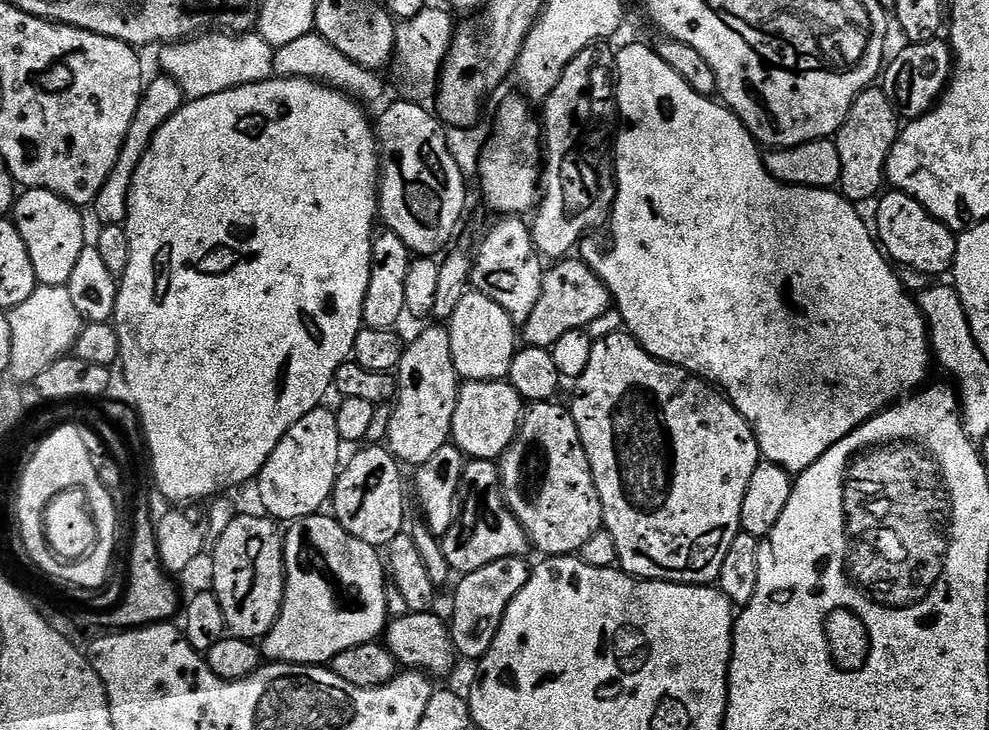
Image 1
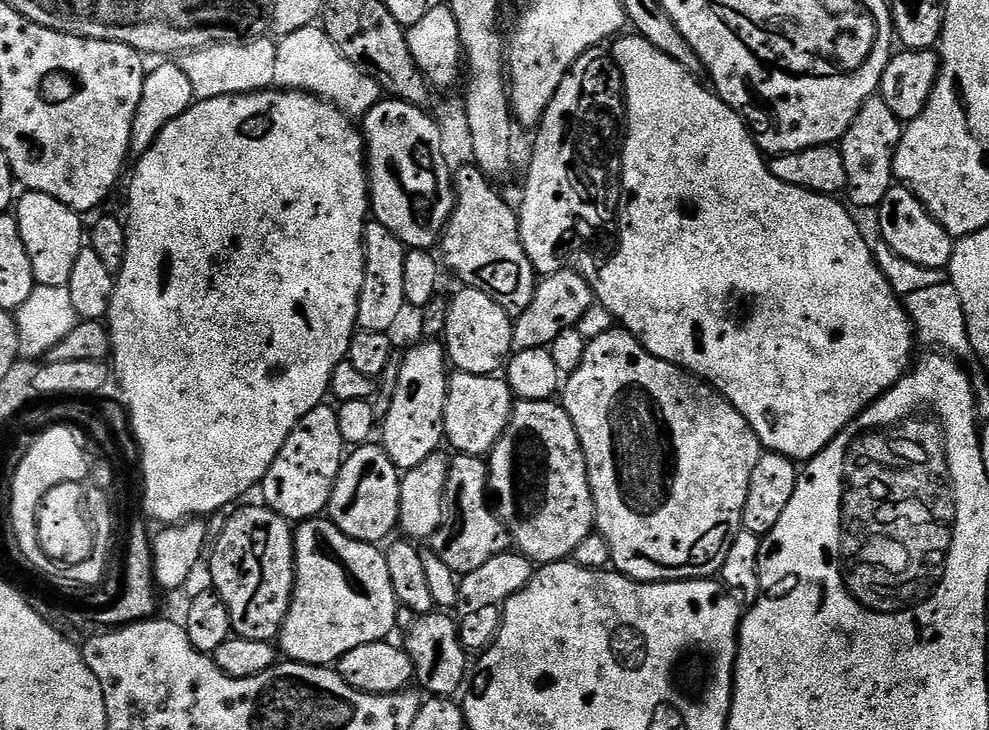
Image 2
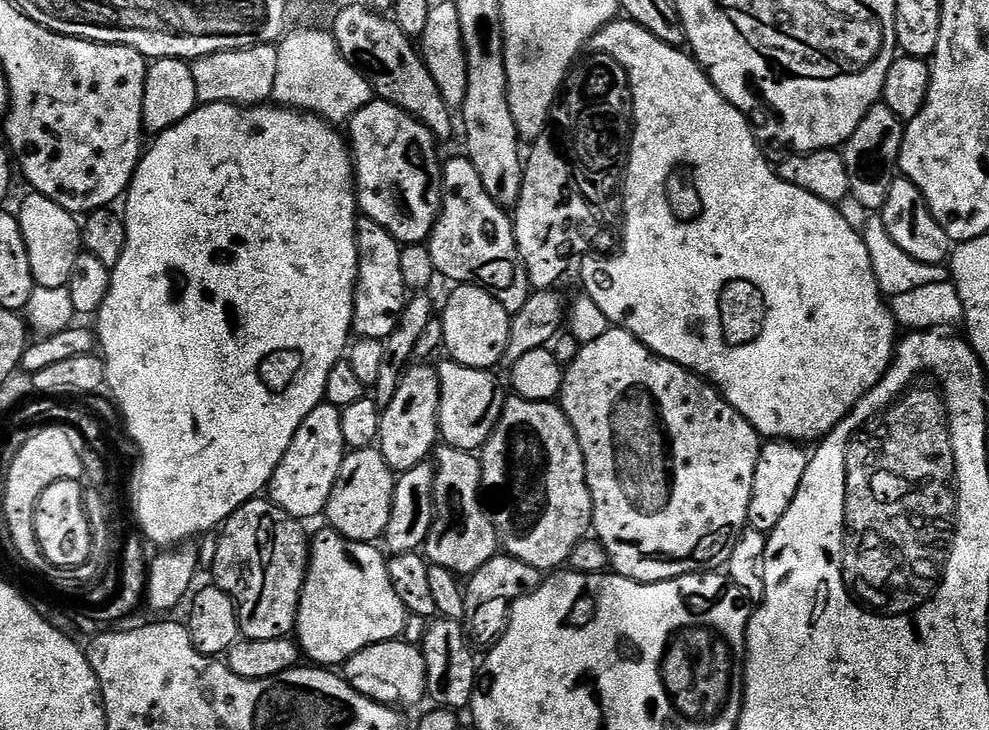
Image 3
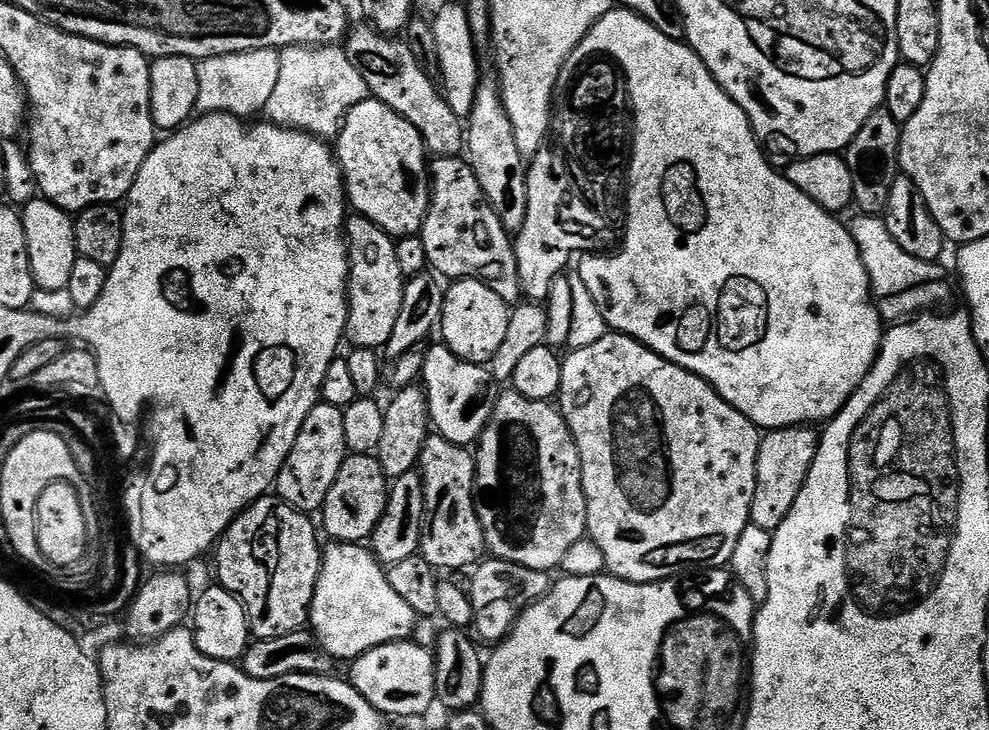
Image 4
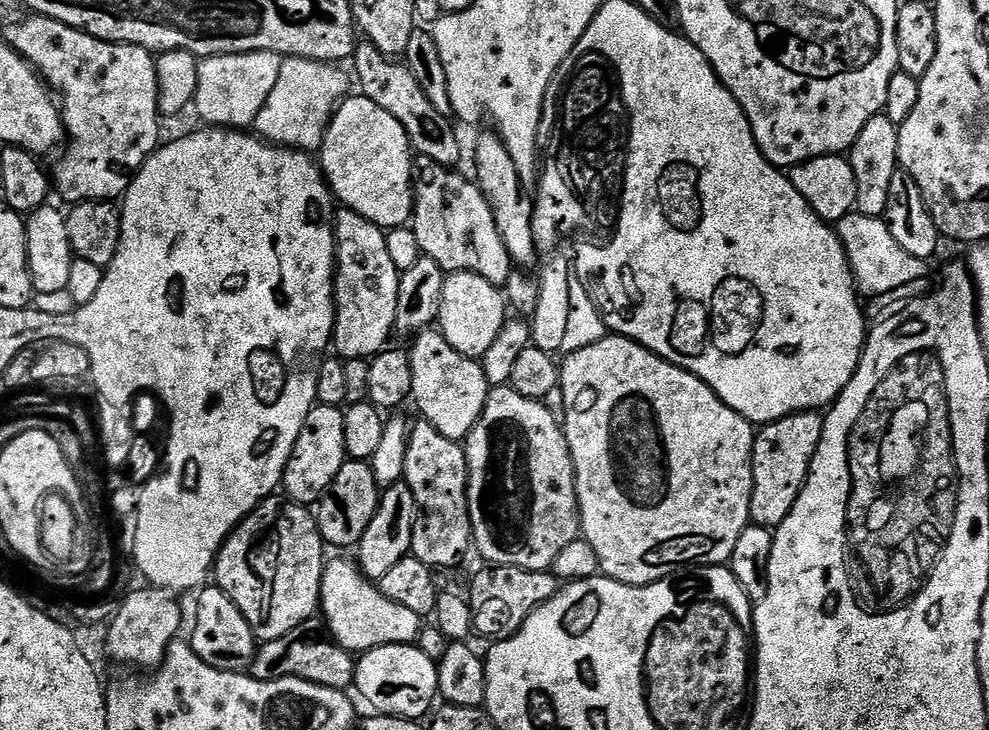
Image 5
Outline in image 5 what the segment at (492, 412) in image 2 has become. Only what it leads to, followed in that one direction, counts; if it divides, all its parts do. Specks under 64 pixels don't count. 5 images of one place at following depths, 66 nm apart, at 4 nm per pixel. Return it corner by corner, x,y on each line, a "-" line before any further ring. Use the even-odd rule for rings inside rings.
438,330
422,331
412,342
410,355
414,382
412,383
411,399
414,404
416,400
416,408
420,411
419,415
430,421
446,438
457,442
463,441
478,422
488,401
490,385
484,373
483,363
480,360
471,360
468,356
458,354
458,350
454,350
454,346
450,346
450,342
446,342
446,338

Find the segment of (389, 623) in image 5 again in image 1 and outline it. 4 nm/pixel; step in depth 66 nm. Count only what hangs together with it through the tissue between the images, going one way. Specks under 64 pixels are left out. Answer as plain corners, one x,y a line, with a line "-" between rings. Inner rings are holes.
331,514
293,520
287,528
282,536
284,601
274,626
264,635
263,659
324,666
342,650
373,643
390,620
386,564
381,553
350,535

